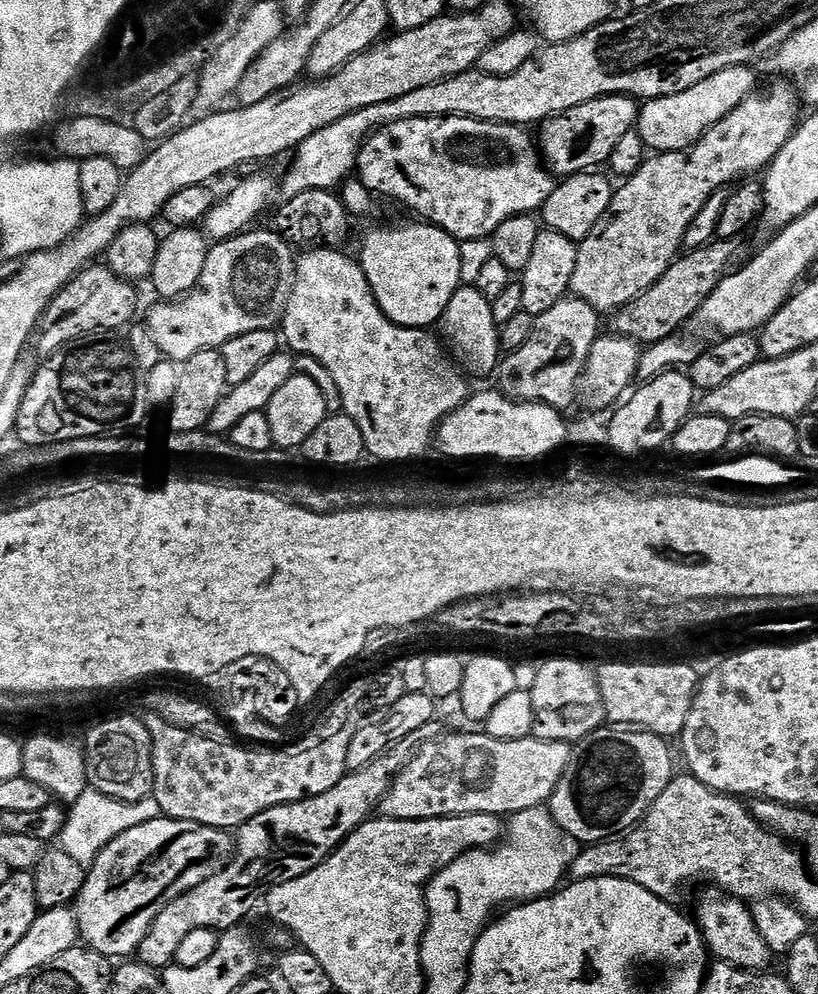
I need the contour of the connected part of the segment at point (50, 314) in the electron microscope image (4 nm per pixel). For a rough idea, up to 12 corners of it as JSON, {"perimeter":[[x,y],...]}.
{"perimeter":[[96,262],[40,318],[51,354],[133,323],[136,288]]}

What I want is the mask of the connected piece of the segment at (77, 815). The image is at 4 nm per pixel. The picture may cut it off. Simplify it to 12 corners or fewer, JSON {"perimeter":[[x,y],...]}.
{"perimeter":[[88,787],[58,842],[89,868],[118,834],[159,819],[155,797],[127,804]]}

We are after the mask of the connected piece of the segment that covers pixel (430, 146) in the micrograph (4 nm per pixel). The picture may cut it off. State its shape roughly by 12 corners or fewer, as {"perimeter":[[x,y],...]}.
{"perimeter":[[469,116],[376,129],[356,159],[458,241],[541,211],[527,127]]}

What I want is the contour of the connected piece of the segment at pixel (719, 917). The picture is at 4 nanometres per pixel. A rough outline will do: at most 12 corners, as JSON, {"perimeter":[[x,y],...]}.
{"perimeter":[[715,886],[694,919],[709,953],[742,970],[771,969],[751,907]]}

